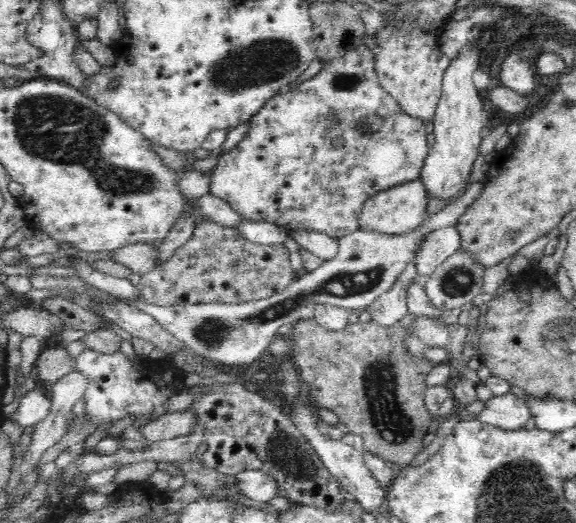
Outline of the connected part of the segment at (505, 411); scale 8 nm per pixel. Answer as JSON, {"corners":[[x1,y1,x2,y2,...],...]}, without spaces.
{"corners":[[508,392,487,401,476,419,503,431,519,431,532,416,528,403]]}

